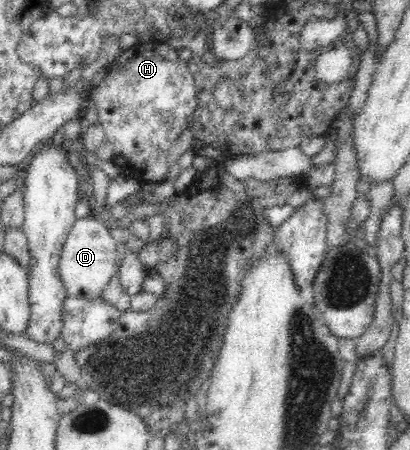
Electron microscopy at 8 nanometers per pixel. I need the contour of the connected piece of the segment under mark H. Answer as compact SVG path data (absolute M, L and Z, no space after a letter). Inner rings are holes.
M160 40L137 43L121 51L107 69L107 74L89 93L89 102L96 107L99 124L105 131L105 141L113 145L112 162L119 172L143 186L153 186L168 179L168 149L184 129L190 127L192 113L198 105L197 85L189 63L180 58L179 47L173 49Z

